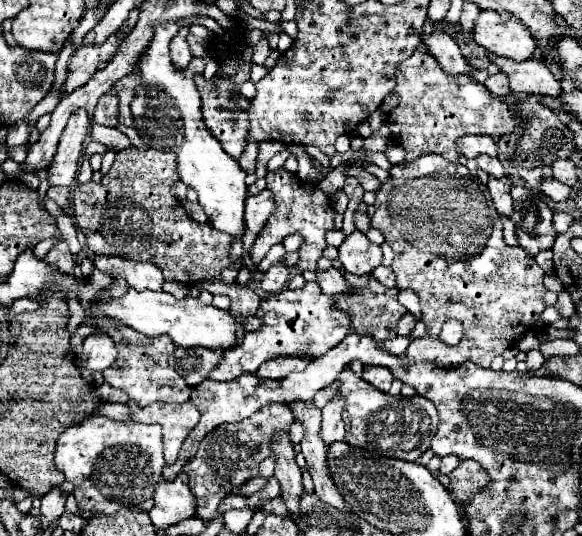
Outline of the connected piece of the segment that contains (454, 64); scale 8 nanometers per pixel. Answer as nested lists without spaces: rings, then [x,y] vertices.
[[[434,30],[432,34],[422,34],[422,42],[428,46],[428,52],[440,62],[444,72],[456,76],[456,74],[468,74],[476,82],[484,82],[488,78],[488,70],[478,70],[472,72],[466,58],[460,54],[460,48],[456,40],[444,32],[444,30]]]

